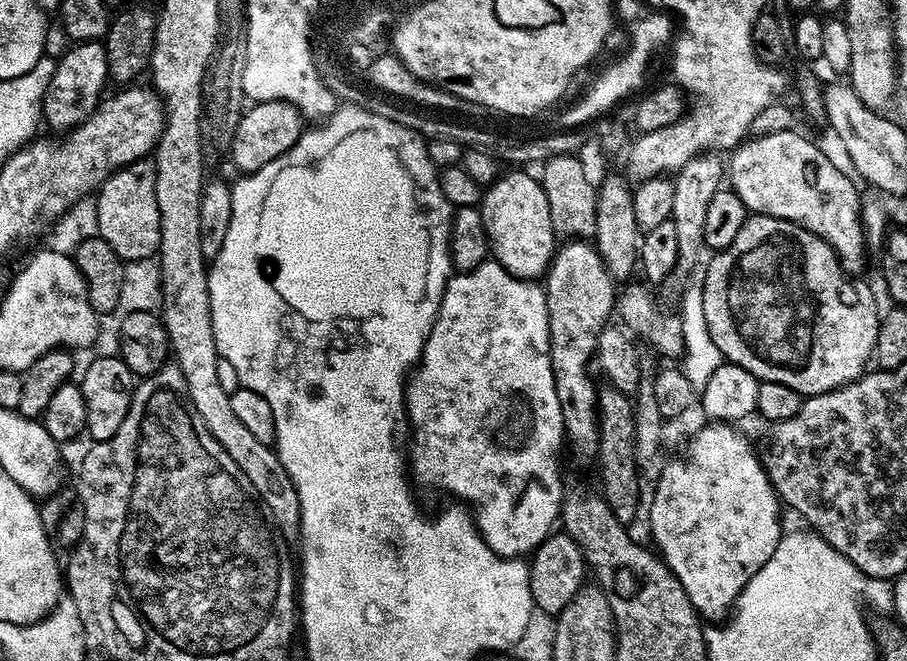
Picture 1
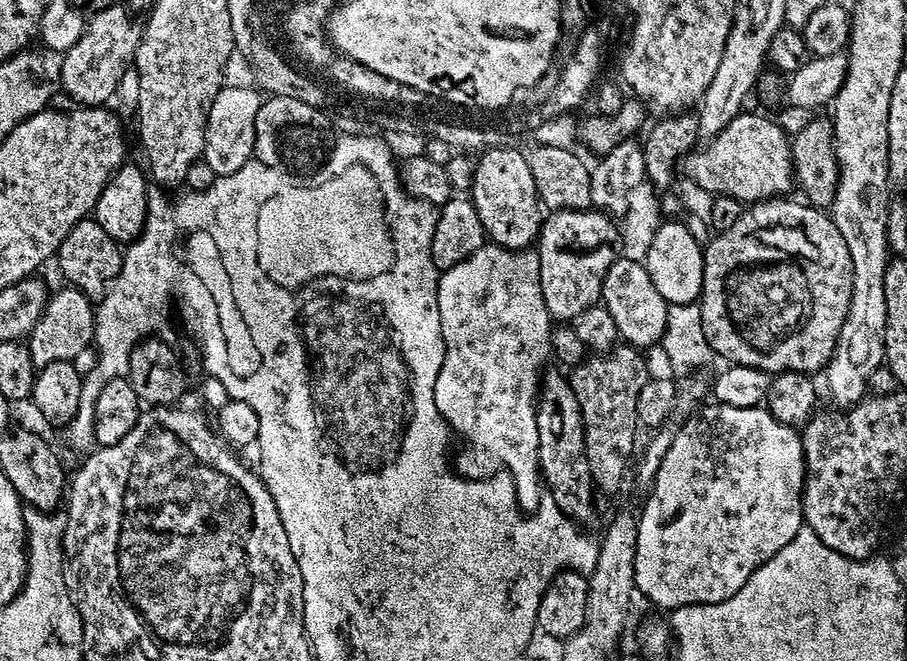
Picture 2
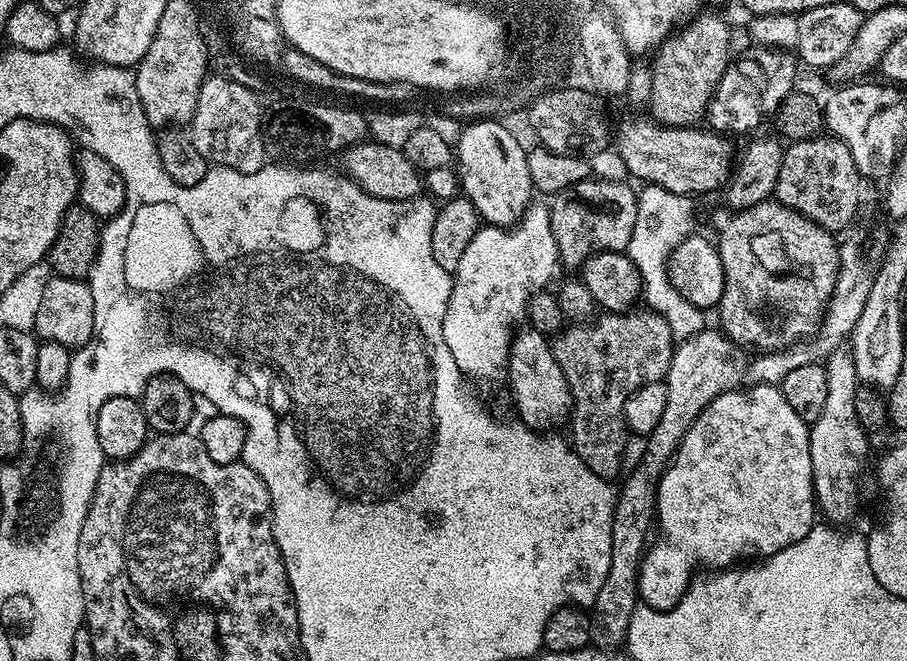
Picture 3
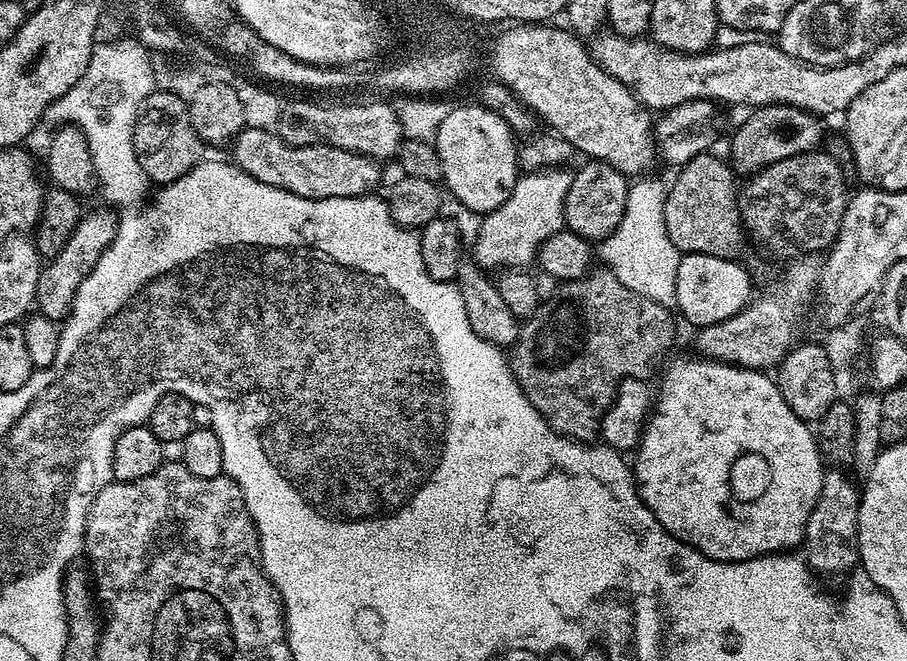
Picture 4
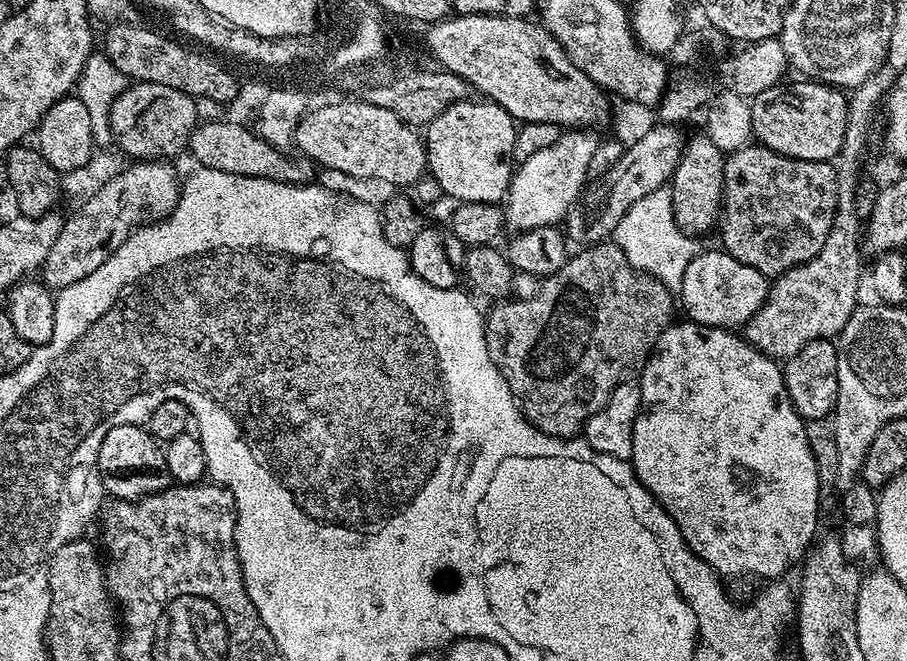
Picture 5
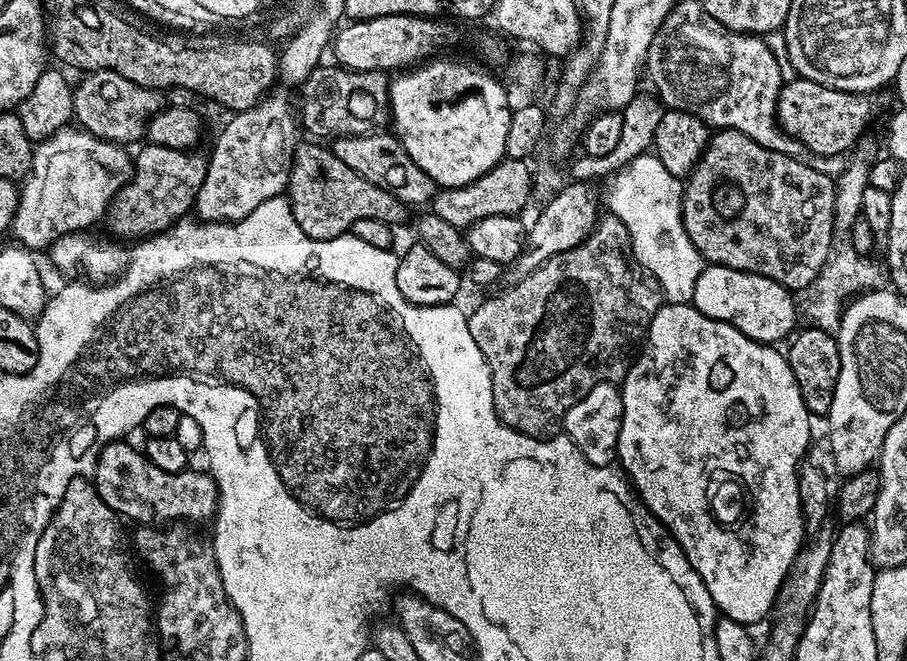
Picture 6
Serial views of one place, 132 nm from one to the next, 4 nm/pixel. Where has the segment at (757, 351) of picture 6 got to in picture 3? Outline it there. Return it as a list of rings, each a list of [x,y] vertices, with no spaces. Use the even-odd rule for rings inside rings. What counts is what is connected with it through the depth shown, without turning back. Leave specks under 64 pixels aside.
[[[754,384],[745,387],[743,390],[727,392],[718,398],[714,398],[714,402],[710,402],[698,414],[696,421],[692,423],[690,430],[682,438],[675,456],[672,457],[671,464],[665,467],[664,475],[660,477],[660,482],[656,485],[656,510],[654,516],[658,521],[658,528],[660,524],[660,532],[664,537],[653,548],[651,545],[645,551],[640,562],[643,579],[648,579],[652,584],[661,584],[664,588],[673,588],[676,594],[680,594],[692,583],[694,573],[697,571],[695,568],[699,564],[705,564],[708,567],[705,569],[708,570],[727,570],[739,565],[741,562],[752,562],[757,558],[770,557],[776,552],[783,550],[786,546],[806,538],[806,534],[818,520],[816,495],[812,489],[808,429],[809,425],[805,424],[802,418],[798,418],[798,414],[794,414],[794,410],[786,403],[786,398],[782,398],[779,387],[775,384]]]

